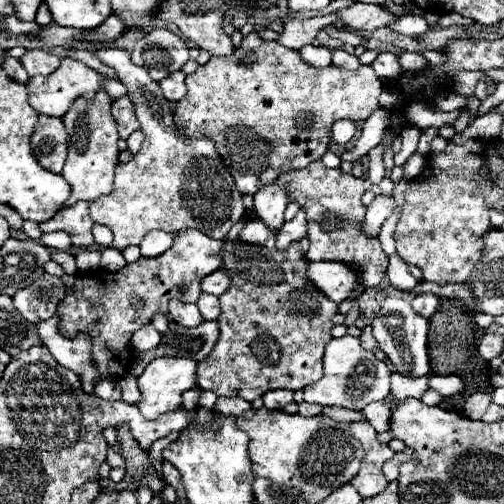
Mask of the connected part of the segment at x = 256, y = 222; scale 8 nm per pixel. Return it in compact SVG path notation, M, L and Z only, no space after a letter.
M249 219L245 229L239 233L239 239L247 241L247 243L265 245L265 247L275 247L277 231L269 231L269 227L265 227L265 223L261 223L261 219Z

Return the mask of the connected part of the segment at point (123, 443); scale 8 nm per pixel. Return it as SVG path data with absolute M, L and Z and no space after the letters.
M115 427L115 431L117 431L121 455L125 459L125 477L121 483L111 487L123 491L123 489L139 489L147 485L155 495L159 495L165 485L157 475L153 475L153 467L147 457L147 451L143 451L141 445L133 439L133 435L129 435L129 427Z

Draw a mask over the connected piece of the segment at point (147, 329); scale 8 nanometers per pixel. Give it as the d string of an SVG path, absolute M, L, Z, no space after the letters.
M149 323L149 325L145 325L145 327L141 327L141 329L137 329L137 331L133 333L131 347L133 347L135 351L149 351L149 349L157 347L159 341L161 341L159 331L155 329L153 323Z

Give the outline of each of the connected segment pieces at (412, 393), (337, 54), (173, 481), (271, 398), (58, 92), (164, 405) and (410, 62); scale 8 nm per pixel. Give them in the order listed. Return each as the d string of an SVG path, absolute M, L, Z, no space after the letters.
M393 373L391 375L391 395L395 397L395 401L393 401L391 409L397 403L401 403L401 399L407 399L407 397L417 397L419 399L425 393L425 389L429 387L429 379L431 379L431 375L413 379L413 377L405 377L401 373Z
M335 49L335 51L333 51L333 65L335 65L335 67L341 67L341 69L349 69L349 71L361 67L359 59L357 59L353 53L347 53L347 51L343 51L343 49Z
M163 461L163 479L167 485L173 485L175 491L177 491L177 497L181 501L187 501L185 497L185 489L183 489L183 483L181 483L181 473L177 471L177 467L173 467L173 463L169 461Z
M285 389L269 391L263 395L263 403L267 409L283 409L291 401L293 401L293 391L285 391Z
M65 57L59 65L57 71L53 71L51 75L37 75L37 77L31 77L27 81L27 93L29 93L29 103L31 107L37 111L37 113L43 113L43 115L51 115L51 117L63 117L69 107L73 105L75 99L83 97L83 99L93 99L93 95L97 91L107 91L111 99L117 99L117 97L123 97L127 95L127 89L117 81L117 79L109 79L105 75L101 75L99 71L87 67L85 63L77 61L77 59L71 59L71 57Z
M161 357L161 359L153 359L141 377L137 377L137 385L141 391L141 399L137 401L137 409L141 411L141 415L149 421L177 411L181 407L181 393L187 389L193 389L197 385L195 379L195 367L197 361L189 359L189 357Z
M403 51L397 55L399 59L399 65L405 69L405 71L419 71L427 65L427 61L419 55L419 53L411 53L411 51Z

